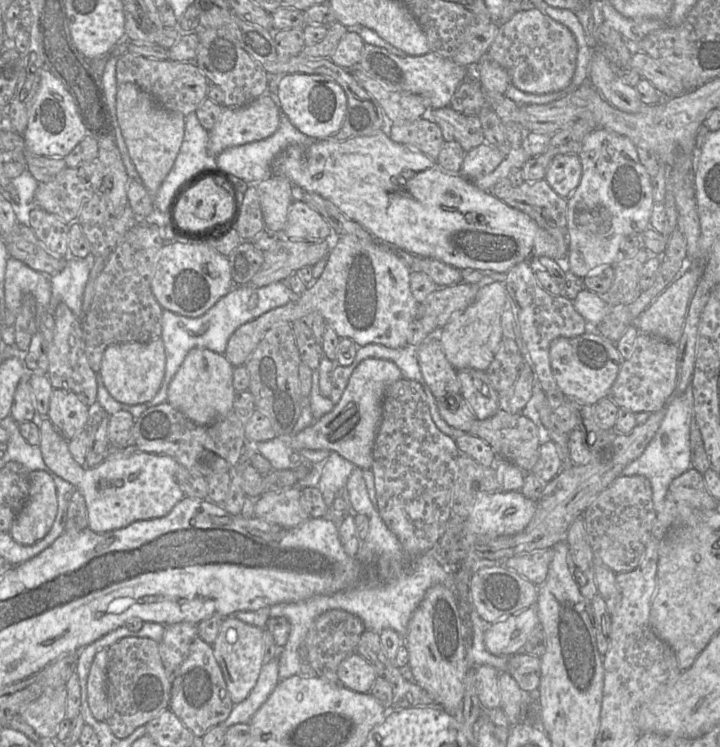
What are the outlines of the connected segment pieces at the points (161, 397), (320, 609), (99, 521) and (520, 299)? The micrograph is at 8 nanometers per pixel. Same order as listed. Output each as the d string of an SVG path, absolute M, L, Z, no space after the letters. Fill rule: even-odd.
M278 281L263 287L254 287L249 284L234 286L226 295L221 297L209 310L200 317L186 317L170 310L162 311L162 332L161 338L164 344L166 363L165 374L161 386L154 396L148 402L127 405L116 401L104 386L100 372L97 372L97 403L109 415L120 410L130 412L136 420L146 409L167 401L167 391L169 383L176 374L180 365L184 361L187 353L194 347L202 347L224 354L227 342L233 332L242 324L256 319L265 312L277 307L286 305L296 296L289 288L286 281Z
M355 466L347 480L346 489L352 505L352 513L364 514L369 518L368 535L361 541L356 556L365 568L363 579L355 586L331 595L315 595L298 602L278 603L270 607L270 618L284 617L289 621L288 640L284 647L280 649L278 658L274 658L262 666L256 685L248 697L235 704L229 717L220 724L224 730L234 724L249 723L253 715L273 692L278 682L299 673L301 667L299 648L305 643L311 625L322 613L332 609L341 609L361 618L367 631L380 633L386 628L391 628L404 637L413 612L431 586L444 584L454 589L455 570L440 563L436 556L435 546L416 561L412 561L415 557L409 556L404 551L396 535L384 523L375 504L372 504L362 468Z
M43 419L39 430L40 449L45 464L83 494L88 512L88 528L93 532L110 532L135 521L164 517L185 496L176 480L180 464L170 456L134 453L121 458L105 458L99 465L89 468L75 462L69 451L69 440L61 435L50 419Z
M523 261L508 272L505 287L511 297L516 312L522 339L532 361L541 388L555 402L565 402L552 373L549 350L550 344L558 337L576 337L592 329L587 321L576 311L573 301L564 295L552 295L538 282L535 275L535 263Z

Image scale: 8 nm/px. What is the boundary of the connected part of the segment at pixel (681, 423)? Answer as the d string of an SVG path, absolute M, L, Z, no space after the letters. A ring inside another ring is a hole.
M691 383L684 392L674 395L666 404L666 413L653 439L649 442L643 453L629 463L622 471L624 476L642 475L651 483L652 501L656 513L662 511L665 495L670 483L691 468L691 452L690 452L690 426L693 420L693 389ZM667 434L669 441L667 444L662 443L662 436Z

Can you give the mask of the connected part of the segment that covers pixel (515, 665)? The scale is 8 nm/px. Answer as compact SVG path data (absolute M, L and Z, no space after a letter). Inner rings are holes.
M524 651L517 652L508 658L505 671L509 672L523 691L538 690L541 678L541 657Z

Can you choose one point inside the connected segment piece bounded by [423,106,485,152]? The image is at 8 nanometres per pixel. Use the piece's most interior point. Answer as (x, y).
(466, 130)

